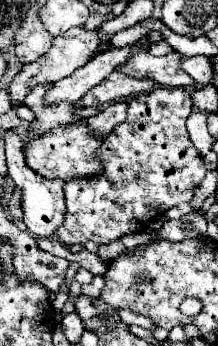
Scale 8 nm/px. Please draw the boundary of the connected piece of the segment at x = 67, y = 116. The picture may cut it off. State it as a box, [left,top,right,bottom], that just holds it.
[24,83,84,143]

